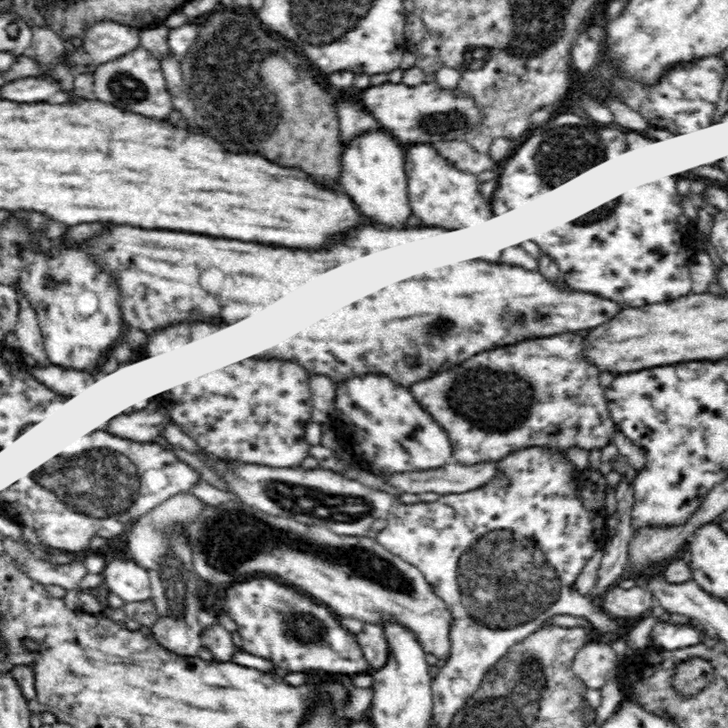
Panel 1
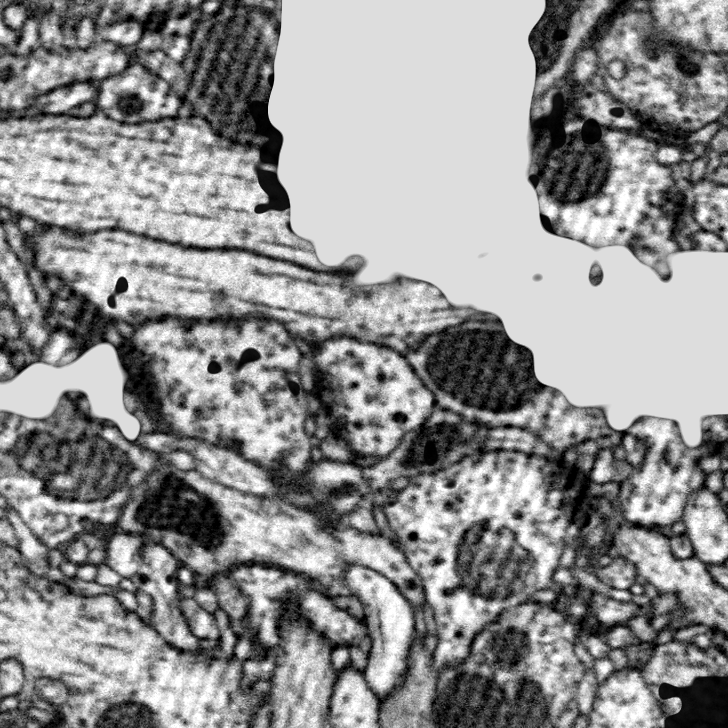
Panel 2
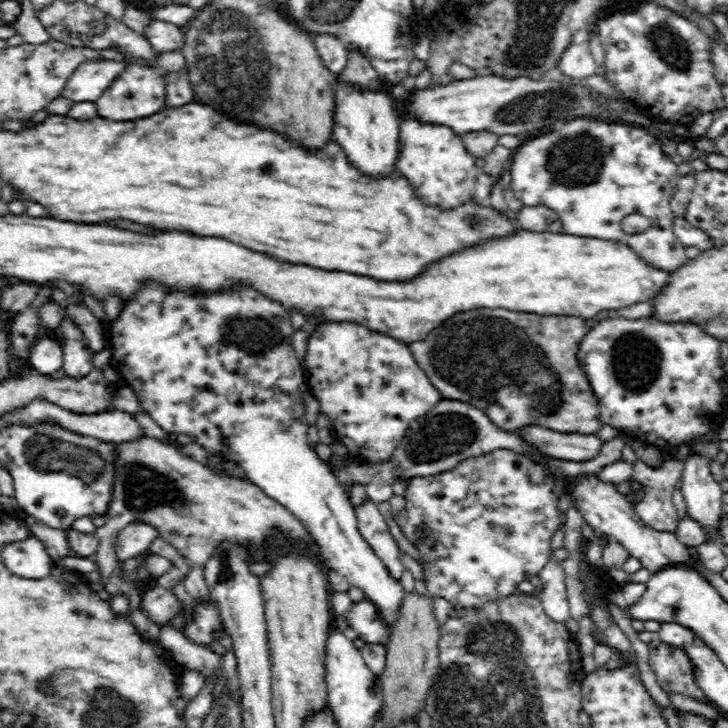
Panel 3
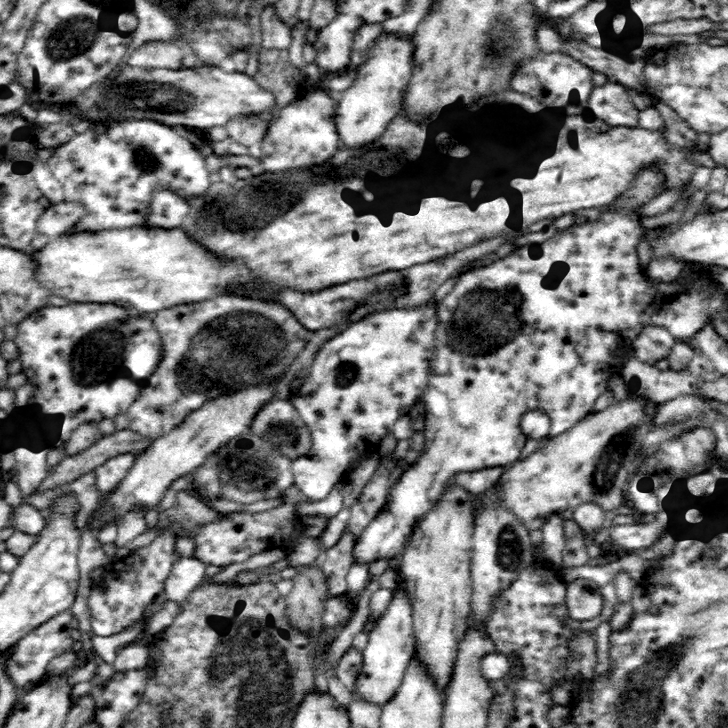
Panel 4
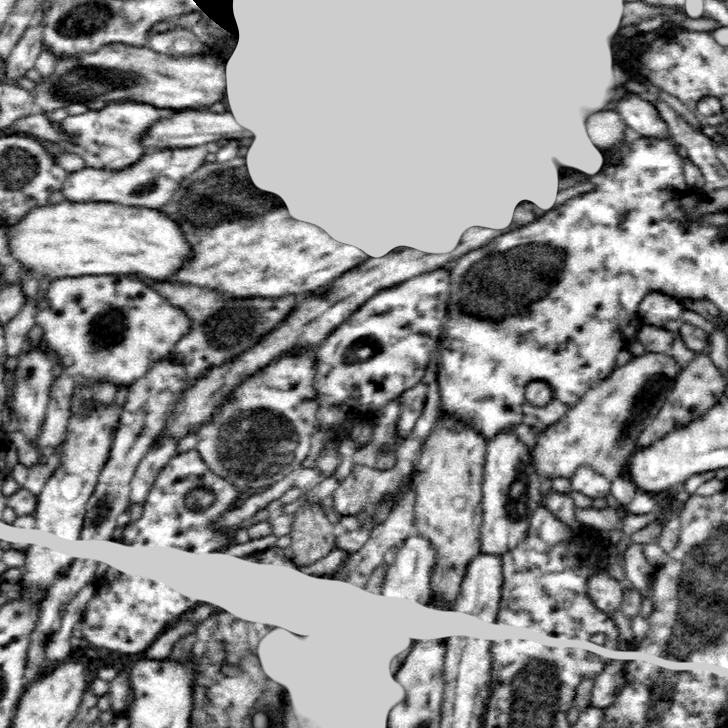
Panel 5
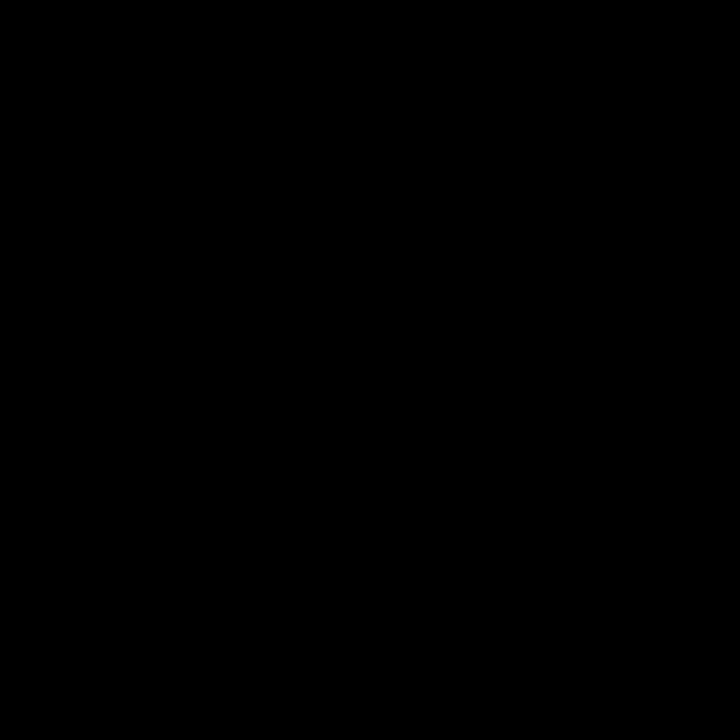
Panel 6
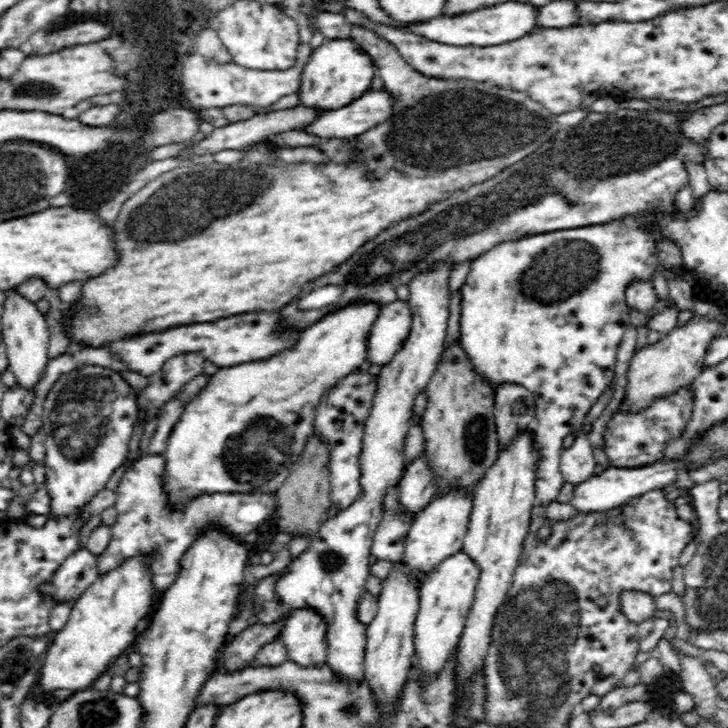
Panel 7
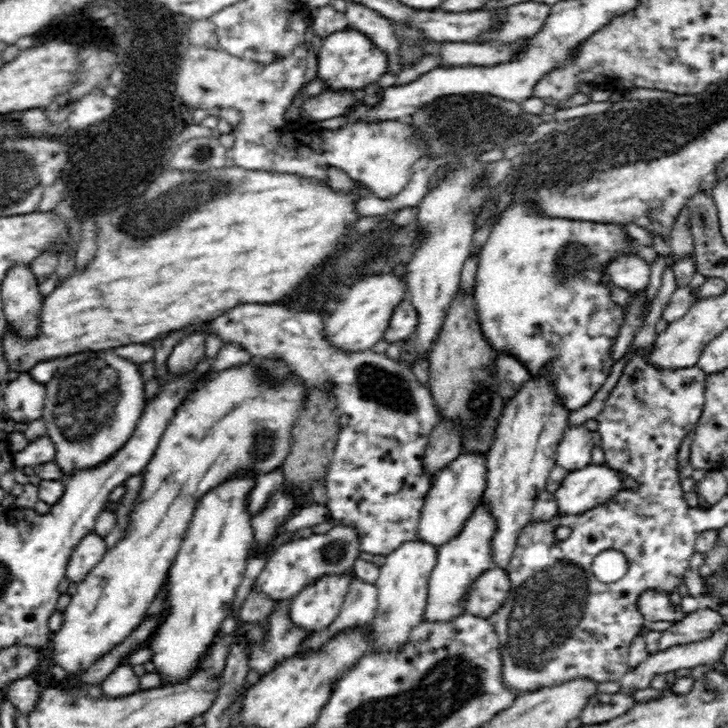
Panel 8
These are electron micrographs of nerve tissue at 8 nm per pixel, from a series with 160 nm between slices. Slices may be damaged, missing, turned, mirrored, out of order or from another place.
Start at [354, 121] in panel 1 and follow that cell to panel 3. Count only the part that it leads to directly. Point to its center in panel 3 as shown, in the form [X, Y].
[359, 73]

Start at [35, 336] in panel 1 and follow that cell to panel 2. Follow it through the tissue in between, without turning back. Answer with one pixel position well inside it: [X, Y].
[12, 272]

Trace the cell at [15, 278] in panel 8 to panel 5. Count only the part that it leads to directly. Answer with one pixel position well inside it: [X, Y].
[33, 376]

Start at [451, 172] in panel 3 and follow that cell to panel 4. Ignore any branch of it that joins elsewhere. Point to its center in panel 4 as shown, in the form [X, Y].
[303, 135]

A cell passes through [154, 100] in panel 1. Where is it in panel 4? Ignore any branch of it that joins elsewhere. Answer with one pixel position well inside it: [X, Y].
[611, 103]

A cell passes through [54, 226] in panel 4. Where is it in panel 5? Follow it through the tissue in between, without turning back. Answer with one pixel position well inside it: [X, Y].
[148, 184]

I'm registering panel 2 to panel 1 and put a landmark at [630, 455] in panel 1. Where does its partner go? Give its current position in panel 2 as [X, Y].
[624, 444]

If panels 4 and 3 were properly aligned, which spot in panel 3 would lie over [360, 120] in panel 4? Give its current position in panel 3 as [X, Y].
[367, 120]

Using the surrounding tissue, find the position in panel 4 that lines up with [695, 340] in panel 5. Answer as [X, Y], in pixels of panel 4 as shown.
[690, 363]

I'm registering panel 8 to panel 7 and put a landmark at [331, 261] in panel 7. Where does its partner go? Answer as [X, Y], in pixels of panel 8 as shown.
[331, 261]

